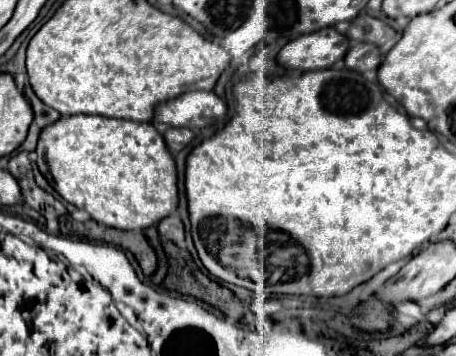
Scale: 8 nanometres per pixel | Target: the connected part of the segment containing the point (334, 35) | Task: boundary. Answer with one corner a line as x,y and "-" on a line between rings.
323,28
287,42
277,54
277,62
287,70
323,70
343,60
347,50
347,36
339,34
335,28

